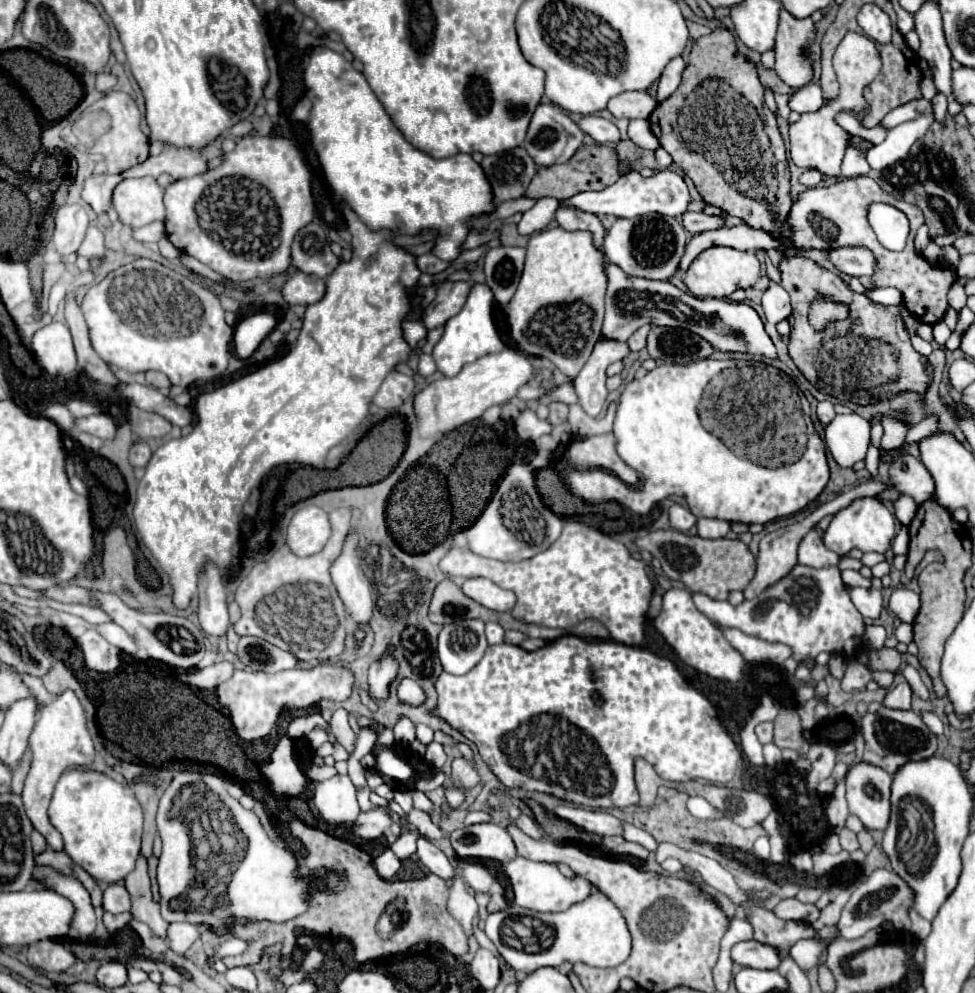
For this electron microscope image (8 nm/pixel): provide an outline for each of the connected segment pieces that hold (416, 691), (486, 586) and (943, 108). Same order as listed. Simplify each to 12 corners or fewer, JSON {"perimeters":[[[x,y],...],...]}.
{"perimeters":[[[399,680],[397,696],[407,704],[421,704],[423,692],[415,680]],[[469,578],[461,590],[481,606],[509,612],[511,590],[487,578]],[[937,92],[933,102],[933,114],[939,120],[947,114],[947,100]]]}

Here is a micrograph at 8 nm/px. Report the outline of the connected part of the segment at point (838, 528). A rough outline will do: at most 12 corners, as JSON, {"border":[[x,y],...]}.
{"border":[[859,498],[829,522],[837,554],[885,552],[895,516],[879,498]]}

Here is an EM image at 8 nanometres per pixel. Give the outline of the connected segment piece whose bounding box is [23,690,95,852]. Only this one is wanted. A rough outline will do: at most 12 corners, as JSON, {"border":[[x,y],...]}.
{"border":[[71,690],[39,712],[29,738],[25,812],[47,846],[53,786],[95,756],[83,706]]}

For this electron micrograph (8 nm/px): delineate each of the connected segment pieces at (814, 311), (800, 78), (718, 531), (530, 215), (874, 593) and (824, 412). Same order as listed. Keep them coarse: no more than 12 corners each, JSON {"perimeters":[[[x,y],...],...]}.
{"perimeters":[[[816,298],[809,322],[823,330],[829,322],[847,318],[847,307]],[[781,12],[775,72],[791,90],[813,80],[815,22]],[[701,518],[701,538],[725,538],[731,524],[717,518]],[[541,198],[521,214],[519,234],[541,232],[553,220],[557,198]],[[849,588],[851,600],[865,618],[879,618],[881,592]],[[819,402],[817,418],[829,424],[835,418],[831,402]]]}

